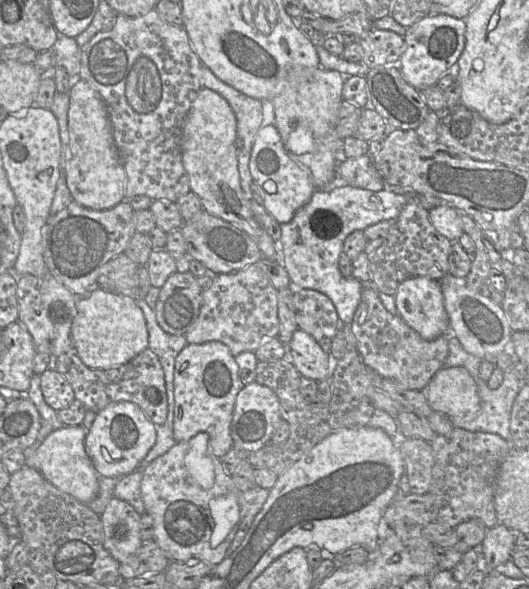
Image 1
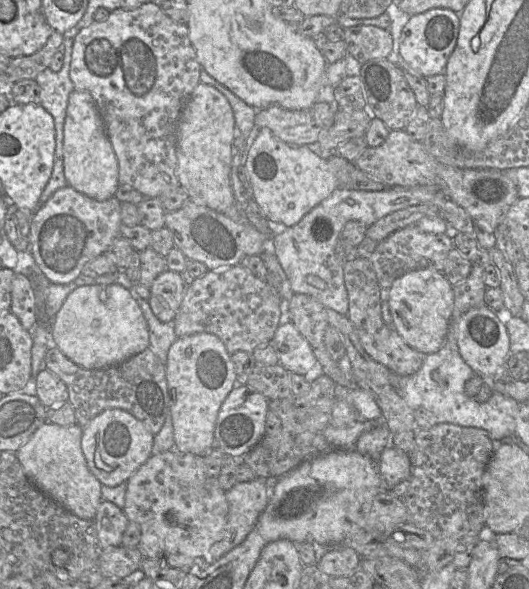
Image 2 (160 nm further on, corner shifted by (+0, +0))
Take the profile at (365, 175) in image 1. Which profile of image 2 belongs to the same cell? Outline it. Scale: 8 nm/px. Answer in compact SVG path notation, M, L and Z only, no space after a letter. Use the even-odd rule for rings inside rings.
M258 128L258 135L249 148L245 160L245 168L250 178L253 199L267 219L285 224L287 227L297 224L309 211L338 188L337 179L330 169L328 159L319 157L307 146L289 145L283 142L268 128Z

